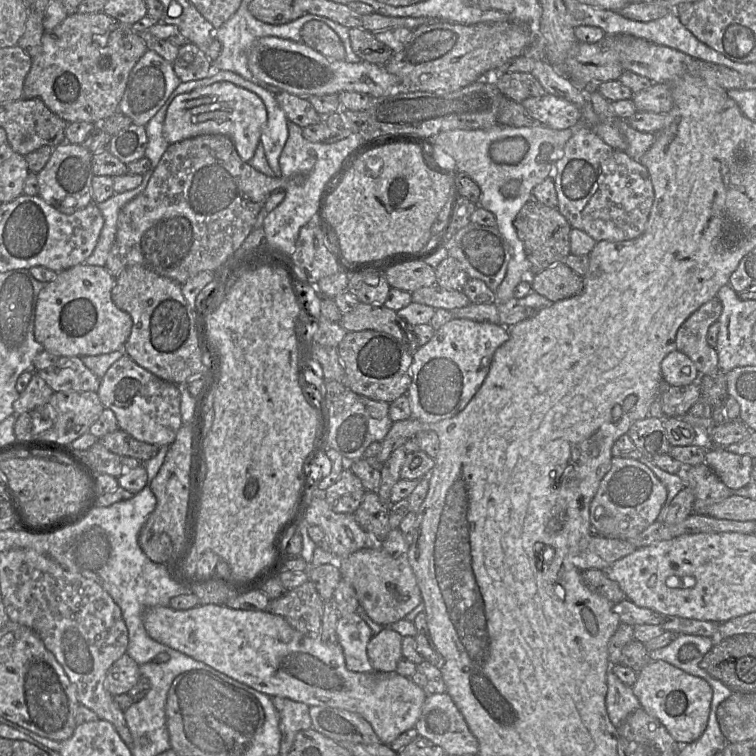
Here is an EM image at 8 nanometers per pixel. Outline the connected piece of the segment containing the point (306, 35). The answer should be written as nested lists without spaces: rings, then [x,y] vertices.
[[[310,21],[306,23],[301,29],[301,39],[301,42],[329,60],[345,60],[345,49],[342,41],[323,22]]]

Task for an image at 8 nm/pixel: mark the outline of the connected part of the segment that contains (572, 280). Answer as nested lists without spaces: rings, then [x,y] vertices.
[[[563,262],[531,275],[529,278],[532,291],[544,296],[550,302],[571,298],[584,288],[583,277]]]

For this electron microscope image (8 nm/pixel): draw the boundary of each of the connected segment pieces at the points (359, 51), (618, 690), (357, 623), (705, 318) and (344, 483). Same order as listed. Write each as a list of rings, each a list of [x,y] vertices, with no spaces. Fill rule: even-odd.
[[[349,29],[350,44],[354,53],[362,60],[376,65],[384,65],[393,51],[375,38],[374,33],[360,29]]]
[[[609,668],[606,675],[605,703],[611,723],[617,728],[625,718],[640,707],[632,687],[625,685]]]
[[[356,612],[338,618],[336,634],[348,670],[360,673],[374,670],[367,656],[367,644],[373,633]]]
[[[715,296],[693,312],[677,331],[676,349],[691,359],[699,376],[718,369],[718,354],[708,344],[707,332],[718,321],[721,312],[722,304]]]
[[[347,467],[338,480],[324,492],[324,498],[333,512],[354,514],[365,492],[360,479]]]

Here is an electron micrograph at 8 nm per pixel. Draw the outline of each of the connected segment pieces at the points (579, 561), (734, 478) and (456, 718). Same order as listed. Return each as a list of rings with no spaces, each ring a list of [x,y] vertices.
[[[593,534],[587,548],[573,559],[573,563],[580,571],[587,569],[606,570],[616,561],[637,549],[626,540]]]
[[[712,446],[707,449],[704,462],[728,488],[735,491],[752,482],[754,460],[748,455],[739,455],[723,447]]]
[[[447,692],[427,695],[415,728],[447,754],[478,755],[479,742]]]

